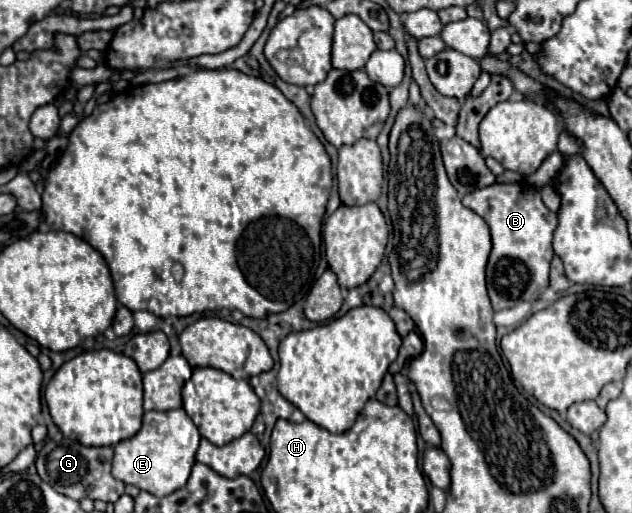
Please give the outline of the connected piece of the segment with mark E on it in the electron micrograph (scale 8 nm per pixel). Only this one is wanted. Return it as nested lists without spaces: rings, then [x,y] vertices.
[[[184,409],[148,411],[144,413],[142,429],[134,437],[124,439],[114,447],[112,477],[148,491],[154,497],[166,497],[186,485],[192,465],[196,463],[194,455],[198,443],[200,433]]]

